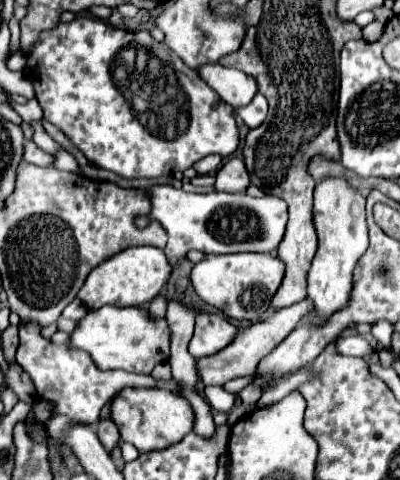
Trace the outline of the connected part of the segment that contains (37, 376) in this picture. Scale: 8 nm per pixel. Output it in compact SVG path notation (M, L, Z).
M20 323L20 347L16 353L18 365L32 377L36 385L36 395L56 403L54 415L68 415L74 421L94 425L98 421L104 403L114 397L124 387L154 387L178 393L178 383L174 379L154 379L152 375L130 375L126 371L100 371L94 361L84 351L76 351L66 345L56 345L40 335L36 323Z

